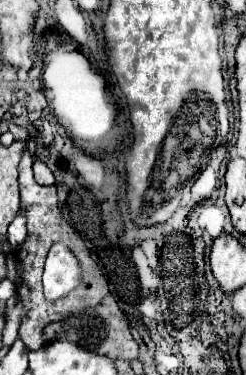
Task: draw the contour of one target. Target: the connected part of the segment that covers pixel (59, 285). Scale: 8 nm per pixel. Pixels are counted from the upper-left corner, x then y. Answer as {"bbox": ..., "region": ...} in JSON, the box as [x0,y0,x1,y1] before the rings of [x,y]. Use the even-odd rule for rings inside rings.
{"bbox":[43,244,81,302],"region":[[[53,244],[49,250],[45,272],[43,272],[43,292],[49,302],[57,302],[81,284],[79,260],[65,244]]]}

